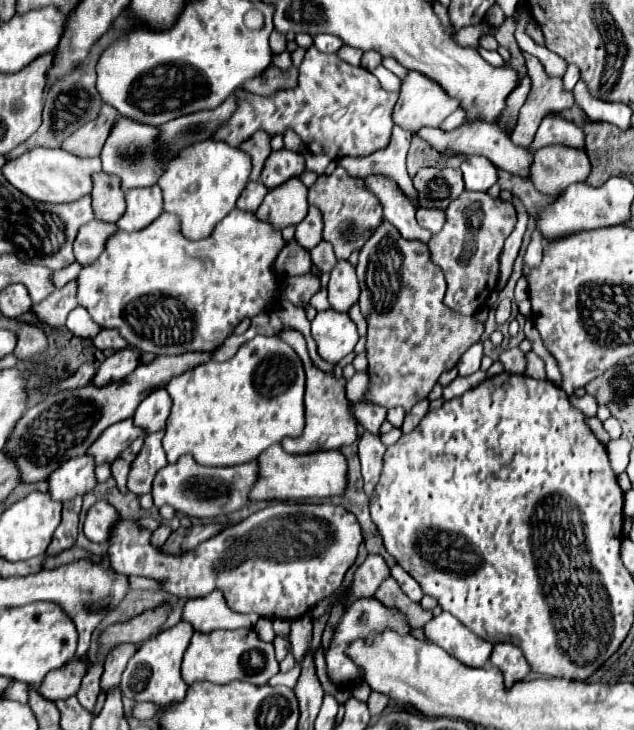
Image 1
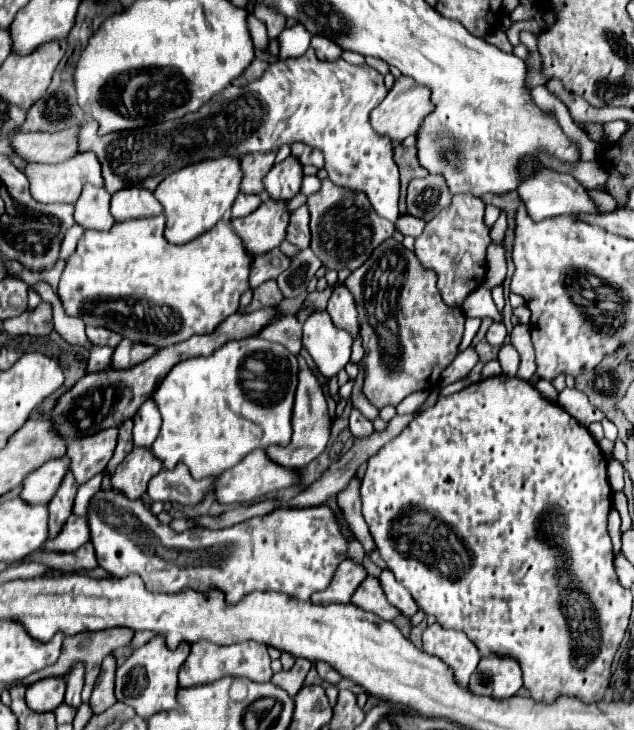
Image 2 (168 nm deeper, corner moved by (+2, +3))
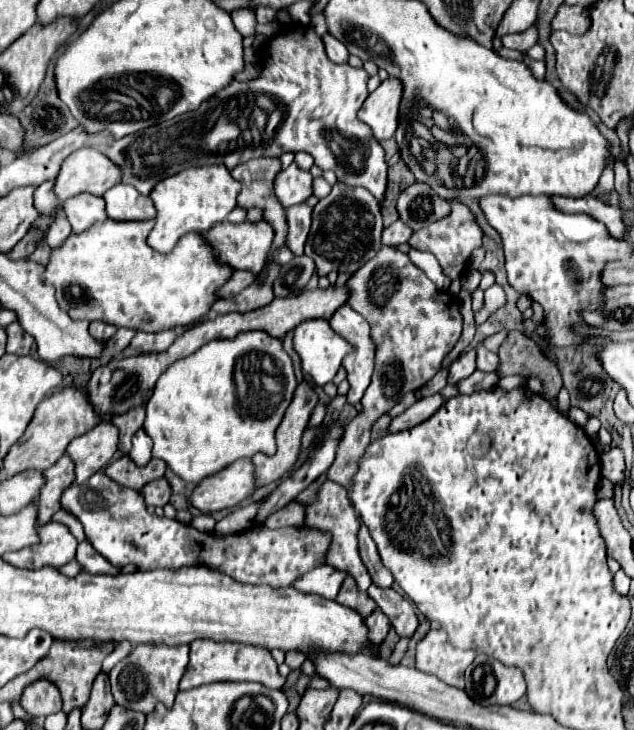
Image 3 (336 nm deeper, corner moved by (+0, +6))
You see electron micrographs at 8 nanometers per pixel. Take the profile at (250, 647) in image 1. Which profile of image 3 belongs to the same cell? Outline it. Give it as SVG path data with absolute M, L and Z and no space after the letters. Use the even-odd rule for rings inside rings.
M193 641L191 661L179 683L179 689L185 691L217 681L257 681L269 689L281 689L287 679L279 675L277 663L271 657L269 649L259 649L255 645L235 645L229 641L223 641L223 645L219 645L217 641Z

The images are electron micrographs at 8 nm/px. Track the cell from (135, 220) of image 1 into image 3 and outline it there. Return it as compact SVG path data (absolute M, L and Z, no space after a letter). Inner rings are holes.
M115 185L105 195L107 217L113 221L143 221L155 219L155 207L149 197L143 197L131 185Z

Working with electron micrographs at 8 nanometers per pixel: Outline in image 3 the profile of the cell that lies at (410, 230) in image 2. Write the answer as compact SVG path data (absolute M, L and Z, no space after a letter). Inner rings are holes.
M395 221L393 225L385 227L383 229L383 237L381 237L381 243L387 245L387 247L397 247L401 243L407 243L409 237L411 237L411 229L403 223L403 221Z

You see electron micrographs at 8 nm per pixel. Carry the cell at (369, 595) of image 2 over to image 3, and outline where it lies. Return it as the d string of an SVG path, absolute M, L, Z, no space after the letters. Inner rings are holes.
M347 577L339 589L339 595L335 597L341 605L347 605L349 609L357 609L359 615L367 617L371 615L371 611L377 607L373 599L369 599L367 593L361 593L357 587L355 587L355 581L351 577Z

